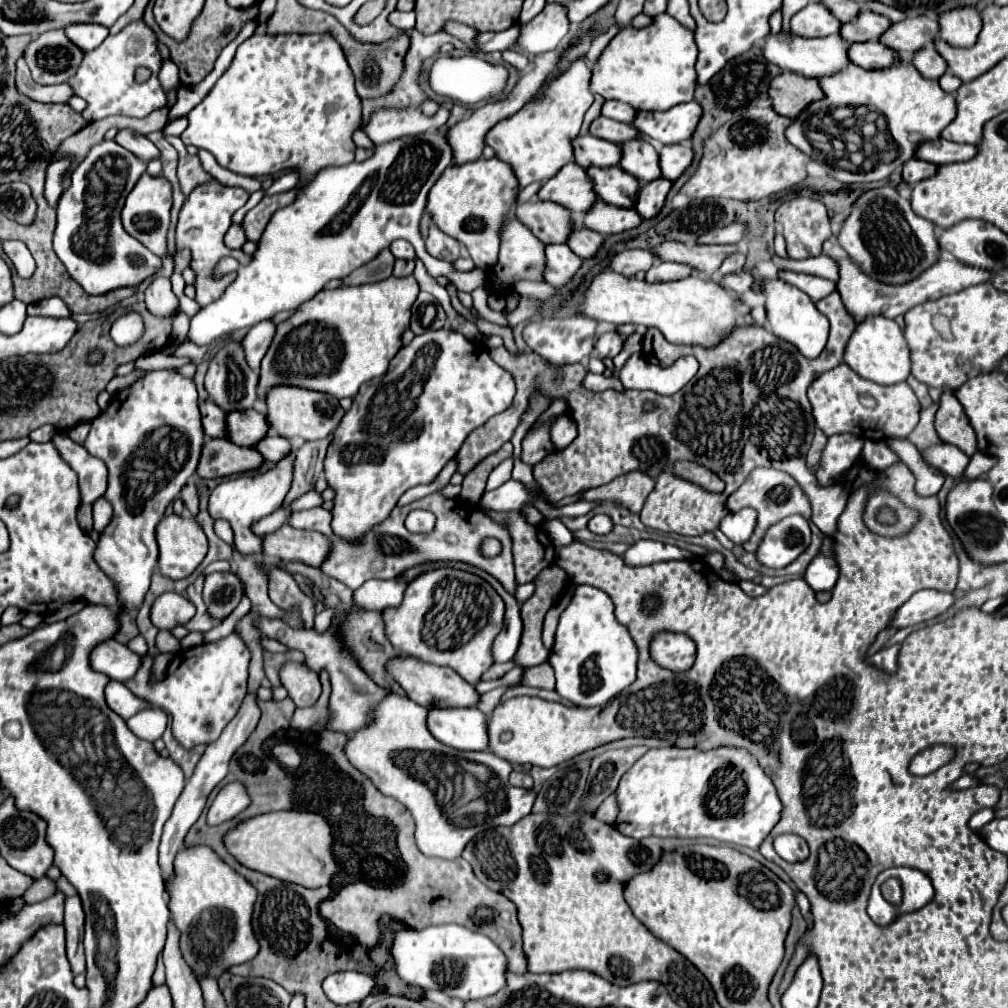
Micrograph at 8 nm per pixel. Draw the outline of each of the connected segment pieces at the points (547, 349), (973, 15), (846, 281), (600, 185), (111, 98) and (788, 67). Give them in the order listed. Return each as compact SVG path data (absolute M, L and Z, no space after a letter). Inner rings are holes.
M581 315L567 317L567 319L541 319L541 321L529 323L523 329L523 339L537 355L549 359L555 365L579 363L585 355L593 351L595 329L597 329L597 321L593 321L591 317L581 317Z
M973 7L955 9L939 17L941 39L953 47L973 47L981 31L981 15Z
M839 259L839 281L837 281L837 291L841 295L841 301L847 309L847 313L855 319L855 323L859 325L861 321L865 321L869 315L883 315L887 319L895 319L897 315L907 313L911 307L931 301L931 299L939 299L943 295L949 293L957 293L965 287L983 283L989 279L989 273L983 269L975 269L969 267L957 259L939 259L937 265L931 265L925 273L921 273L921 277L915 277L913 281L907 281L905 285L885 285L883 281L873 281L873 277L869 277L867 273L859 271L859 267L855 267L849 259Z
M591 167L589 177L595 183L597 195L605 203L621 209L633 209L637 201L637 193L641 189L639 181L633 175L625 173L621 167L607 167L607 169Z
M137 21L127 25L119 35L109 35L97 49L85 53L83 63L79 71L69 79L69 85L79 97L87 101L87 109L83 111L83 117L87 121L97 121L109 115L127 115L141 119L151 111L167 105L167 97L157 79L163 61L155 41L155 33L143 21ZM139 67L147 67L151 71L149 79L143 83L135 79Z
M777 33L777 35L767 35L763 55L767 61L779 65L783 71L793 71L803 77L821 79L821 77L829 77L831 73L839 73L841 69L851 65L847 57L847 49L849 49L849 43L839 33L821 37L821 39L797 37L793 33Z

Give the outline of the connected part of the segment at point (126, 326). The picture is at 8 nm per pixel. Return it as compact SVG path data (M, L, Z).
M125 313L119 319L115 319L111 327L111 337L117 345L129 345L135 343L143 333L143 321L139 313Z

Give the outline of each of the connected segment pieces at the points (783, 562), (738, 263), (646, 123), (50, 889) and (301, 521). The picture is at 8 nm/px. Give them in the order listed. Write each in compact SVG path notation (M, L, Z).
M791 515L769 527L755 555L763 565L771 569L781 569L793 563L809 547L809 543L809 523L801 515Z
M735 253L735 255L731 255L731 257L727 257L727 259L723 261L723 265L719 267L719 275L723 277L723 275L735 273L735 271L741 271L743 265L745 265L745 257L743 257L741 253Z
M697 101L675 105L665 113L657 111L639 111L635 117L635 129L649 139L655 139L663 145L689 141L701 121L701 105Z
M45 875L45 877L37 879L37 881L27 889L27 893L23 895L23 899L25 899L25 903L35 903L35 901L41 901L41 899L51 897L55 891L57 891L55 881Z
M315 507L309 511L297 511L289 517L289 525L295 529L313 529L319 531L323 535L331 535L331 511L323 509L323 507Z

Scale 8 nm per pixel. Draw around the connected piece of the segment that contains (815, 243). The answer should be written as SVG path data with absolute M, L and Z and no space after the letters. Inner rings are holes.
M809 197L785 201L777 209L775 221L781 225L791 259L821 255L823 243L831 237L825 205Z

